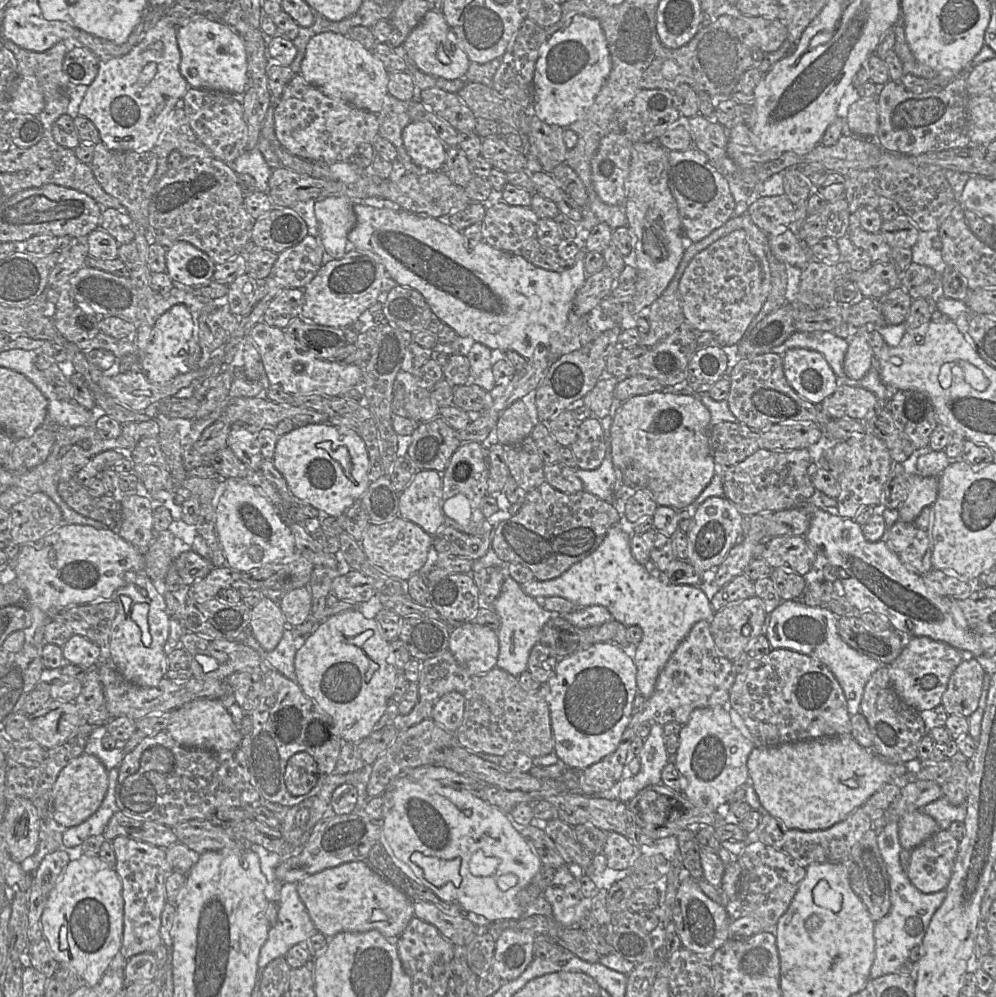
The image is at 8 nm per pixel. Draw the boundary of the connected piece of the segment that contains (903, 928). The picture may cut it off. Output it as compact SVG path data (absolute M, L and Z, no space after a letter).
M888 821L878 832L877 842L889 876L891 908L885 917L874 924L875 959L870 972L871 979L897 973L900 965L909 958L911 949L921 945L932 916L946 897L945 889L925 894L910 882L900 864L902 847L898 836L898 821Z

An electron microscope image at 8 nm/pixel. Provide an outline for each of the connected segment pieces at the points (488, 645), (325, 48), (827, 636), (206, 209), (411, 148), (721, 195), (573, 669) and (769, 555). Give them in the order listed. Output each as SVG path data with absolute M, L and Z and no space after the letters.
M470 621L452 625L449 650L471 676L486 673L497 666L497 632Z
M322 32L308 42L302 76L325 95L378 114L388 94L389 73L382 61L360 42L335 32Z
M801 600L782 601L768 614L765 634L772 649L790 649L826 665L843 690L850 716L861 712L865 686L881 665L876 660L858 653L841 638L838 633L837 618L829 609L809 606Z
M183 157L182 163L177 169L167 170L166 174L162 177L159 184L157 185L155 193L150 200L149 225L154 241L166 249L170 249L174 243L179 241L188 242L206 253L212 259L215 265L224 263L246 250L246 245L248 241L251 240L254 222L255 220L251 217L246 209L245 198L239 185L238 175L229 165L215 157Z
M409 123L403 131L403 143L410 158L422 170L432 172L444 169L447 149L425 124Z
M695 147L668 152L668 185L675 199L684 235L697 243L733 217L735 201L727 179Z
M599 642L560 657L549 681L548 705L554 752L571 770L585 770L613 753L633 715L635 661L619 645Z
M778 536L766 545L758 544L755 557L760 556L772 567L791 569L804 577L811 570L815 556L805 536Z

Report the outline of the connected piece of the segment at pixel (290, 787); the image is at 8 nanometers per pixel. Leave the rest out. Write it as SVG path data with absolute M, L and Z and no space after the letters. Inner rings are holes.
M307 752L291 756L285 769L287 790L293 796L304 796L316 785L318 767L314 758Z

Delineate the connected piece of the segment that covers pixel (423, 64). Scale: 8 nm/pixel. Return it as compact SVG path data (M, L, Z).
M430 9L405 40L408 57L424 73L448 80L465 77L470 60L460 47L442 12Z

